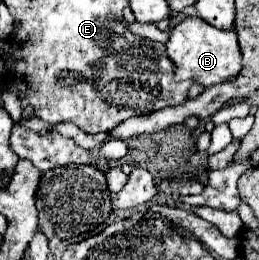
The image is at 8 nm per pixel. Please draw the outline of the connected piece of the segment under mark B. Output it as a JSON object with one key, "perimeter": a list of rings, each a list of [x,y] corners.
{"perimeter":[[[185,18],[177,24],[169,36],[167,56],[175,64],[175,82],[195,80],[203,88],[235,78],[241,70],[241,50],[235,30],[219,30],[203,22],[201,18]]]}

